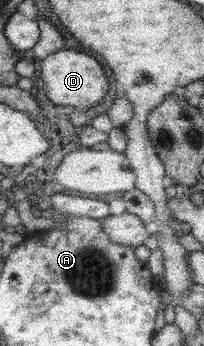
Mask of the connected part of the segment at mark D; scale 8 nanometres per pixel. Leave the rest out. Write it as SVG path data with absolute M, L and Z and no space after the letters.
M60 50L39 62L41 75L45 87L46 96L55 106L73 106L75 110L86 110L91 106L98 106L110 88L108 76L102 70L100 62L84 52L74 50Z

